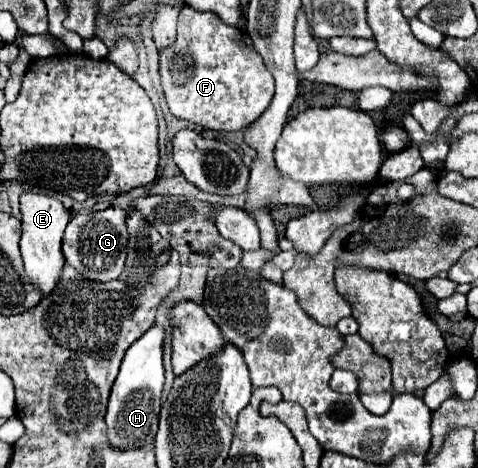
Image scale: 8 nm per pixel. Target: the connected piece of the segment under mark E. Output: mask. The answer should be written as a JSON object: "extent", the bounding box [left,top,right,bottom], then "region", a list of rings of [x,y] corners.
{"extent":[20,192,70,298],"region":[[[24,192],[20,196],[20,212],[22,212],[20,250],[22,250],[22,258],[24,258],[26,280],[36,290],[40,290],[42,298],[46,298],[58,284],[58,278],[62,276],[62,266],[64,266],[62,236],[64,236],[64,228],[70,220],[70,214],[64,210],[64,206],[54,196],[46,196],[46,194],[38,194],[38,192]]]}

